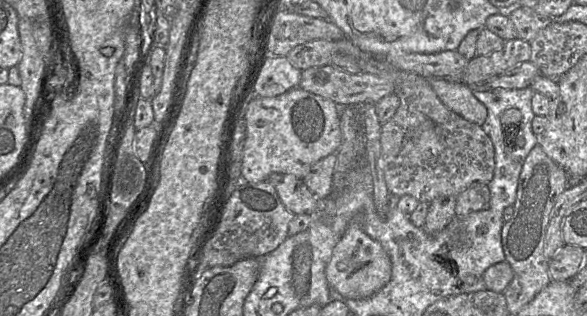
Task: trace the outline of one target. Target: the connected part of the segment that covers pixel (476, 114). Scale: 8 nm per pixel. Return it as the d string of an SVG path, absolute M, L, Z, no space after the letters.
M427 78L442 103L464 119L482 126L487 118L487 108L475 96L473 89L465 84L446 78Z

